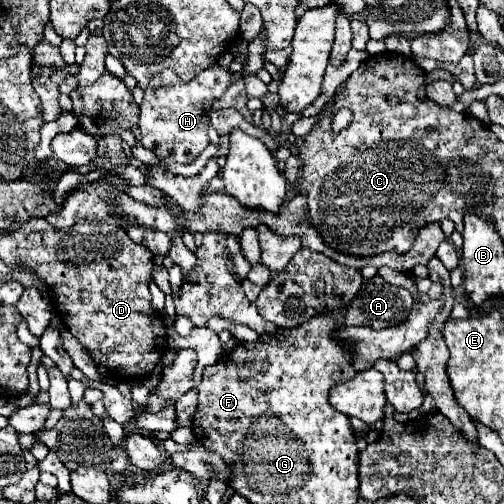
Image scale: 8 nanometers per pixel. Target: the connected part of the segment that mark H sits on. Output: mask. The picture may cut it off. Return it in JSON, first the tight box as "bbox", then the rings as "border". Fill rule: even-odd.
{"bbox":[140,66,230,164],"border":[[[212,66],[202,70],[194,80],[182,82],[174,72],[164,70],[150,80],[144,90],[144,102],[140,104],[140,134],[142,146],[154,152],[166,162],[190,164],[196,156],[210,144],[208,140],[208,114],[212,102],[218,100],[230,86],[230,70],[222,66]]]}

